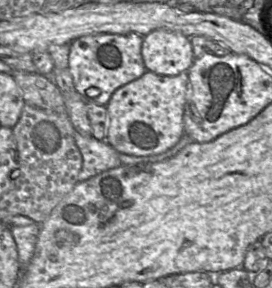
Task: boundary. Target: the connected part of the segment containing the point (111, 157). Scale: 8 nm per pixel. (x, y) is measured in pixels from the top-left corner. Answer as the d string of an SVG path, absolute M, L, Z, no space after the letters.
M76 131L74 139L83 159L78 182L121 165L119 159L121 153L116 151L106 140L98 140L93 136L82 136Z

